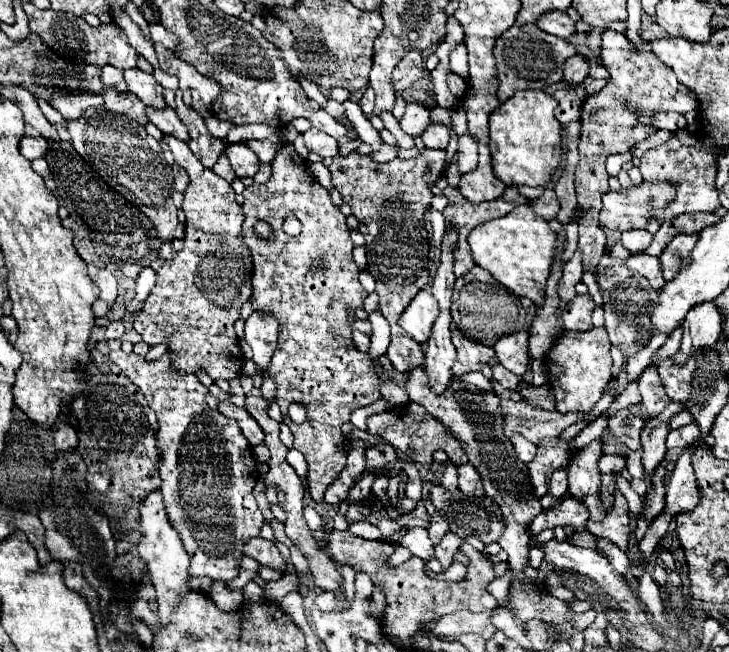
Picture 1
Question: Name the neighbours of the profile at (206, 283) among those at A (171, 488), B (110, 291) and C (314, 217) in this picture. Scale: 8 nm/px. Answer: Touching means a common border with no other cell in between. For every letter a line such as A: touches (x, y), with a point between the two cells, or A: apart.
A: touches (175, 366)
B: apart
C: touches (249, 250)

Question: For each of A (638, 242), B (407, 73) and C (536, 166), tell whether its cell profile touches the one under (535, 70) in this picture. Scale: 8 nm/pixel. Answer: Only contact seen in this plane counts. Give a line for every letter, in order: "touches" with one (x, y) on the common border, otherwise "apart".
A: apart
B: apart
C: touches (521, 89)

